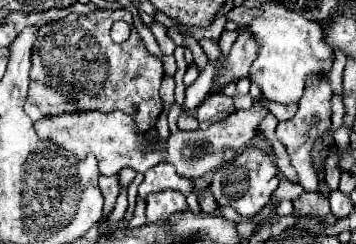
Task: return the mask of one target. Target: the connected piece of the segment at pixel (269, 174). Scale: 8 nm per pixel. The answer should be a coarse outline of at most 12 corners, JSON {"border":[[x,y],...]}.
{"border":[[248,146],[216,170],[220,206],[252,218],[280,182],[270,154]]}

